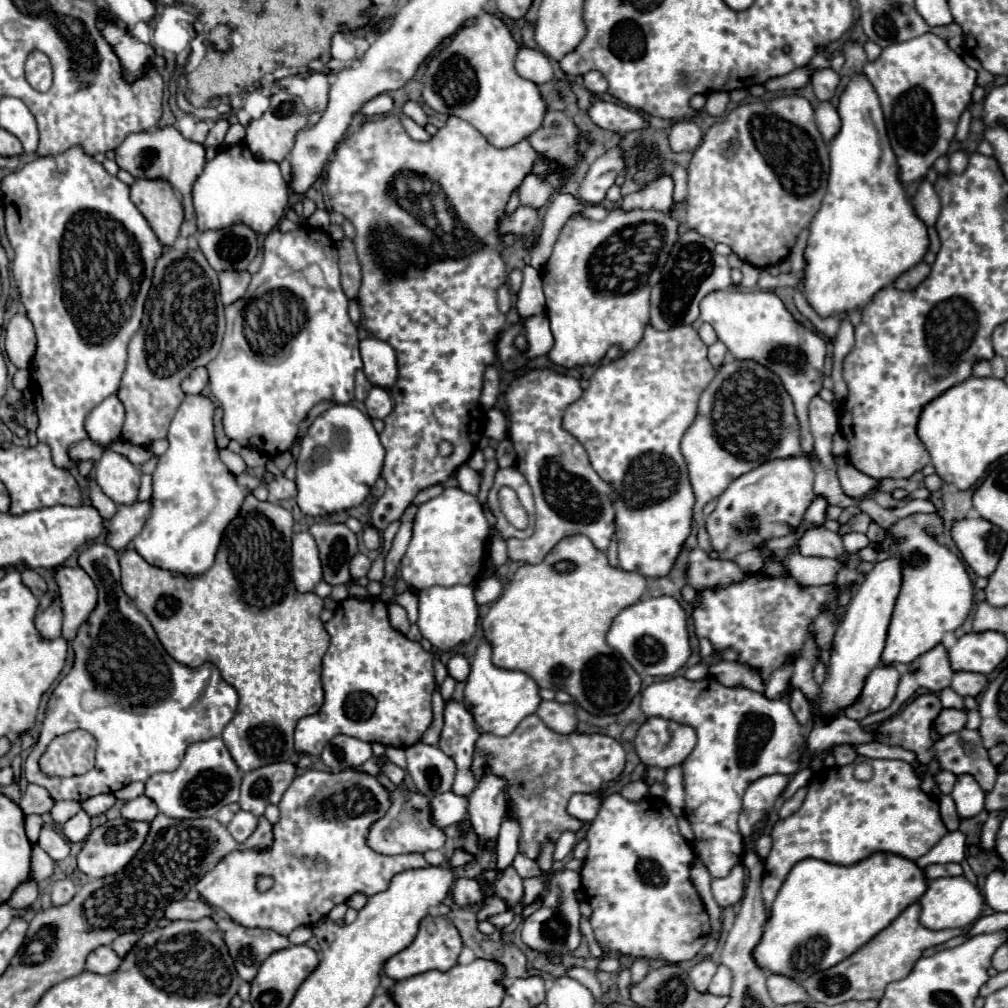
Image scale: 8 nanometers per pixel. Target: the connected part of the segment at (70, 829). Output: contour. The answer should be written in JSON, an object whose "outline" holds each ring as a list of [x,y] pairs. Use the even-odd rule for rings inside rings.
{"outline":[[[80,811],[78,815],[74,815],[74,817],[62,827],[62,831],[64,831],[64,835],[66,835],[66,839],[68,839],[70,843],[84,841],[84,839],[88,837],[88,833],[90,833],[90,817],[88,817],[84,811]]]}

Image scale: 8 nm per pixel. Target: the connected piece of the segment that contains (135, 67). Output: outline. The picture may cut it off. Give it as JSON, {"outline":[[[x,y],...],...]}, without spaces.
{"outline":[[[100,23],[100,29],[102,29],[106,41],[114,47],[116,55],[120,57],[126,79],[134,81],[136,77],[140,77],[144,73],[144,65],[148,61],[156,67],[164,67],[164,59],[158,57],[150,45],[144,45],[136,37],[128,35],[126,27],[112,25],[112,23]]]}

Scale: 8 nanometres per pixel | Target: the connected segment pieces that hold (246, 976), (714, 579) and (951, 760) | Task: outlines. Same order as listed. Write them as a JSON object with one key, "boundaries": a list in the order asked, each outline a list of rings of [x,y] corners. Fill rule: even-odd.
{"boundaries":[[[[220,919],[218,927],[224,931],[224,941],[234,959],[236,971],[244,981],[252,981],[262,961],[274,951],[290,947],[288,937],[276,931],[246,929],[228,919]]],[[[700,547],[690,551],[690,569],[688,569],[688,583],[700,591],[704,587],[726,587],[734,581],[742,581],[744,573],[736,563],[716,561],[710,559]]],[[[964,727],[958,733],[942,737],[942,741],[934,743],[934,751],[940,769],[952,771],[954,775],[972,775],[983,791],[990,791],[994,787],[998,773],[988,759],[988,751],[976,729],[972,731]]]]}

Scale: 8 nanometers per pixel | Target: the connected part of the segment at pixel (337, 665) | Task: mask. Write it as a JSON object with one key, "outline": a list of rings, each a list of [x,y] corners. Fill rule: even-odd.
{"outline":[[[348,597],[338,603],[334,617],[324,627],[330,633],[330,647],[322,659],[324,703],[318,713],[298,721],[296,751],[320,755],[326,741],[338,733],[394,747],[410,747],[420,741],[432,723],[432,655],[390,627],[386,603],[380,599]]]}

